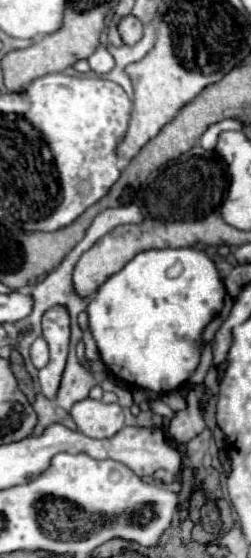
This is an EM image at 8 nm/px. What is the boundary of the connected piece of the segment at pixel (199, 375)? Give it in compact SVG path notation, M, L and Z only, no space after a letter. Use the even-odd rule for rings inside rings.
M213 341L208 343L202 352L200 363L190 378L190 382L192 384L193 383L197 383L197 385L202 384L211 366L212 359L213 359L213 355L211 351L211 343L213 343ZM191 379L195 379L195 381L191 381Z

